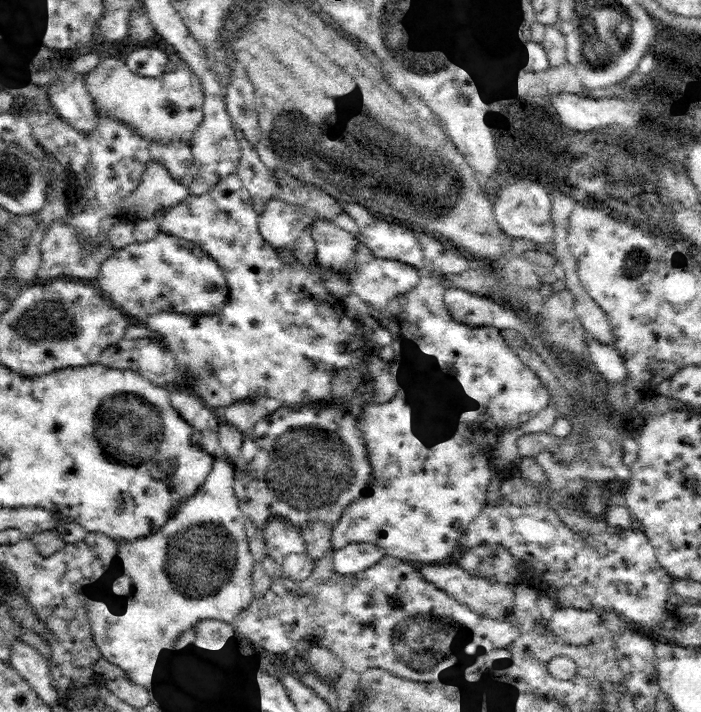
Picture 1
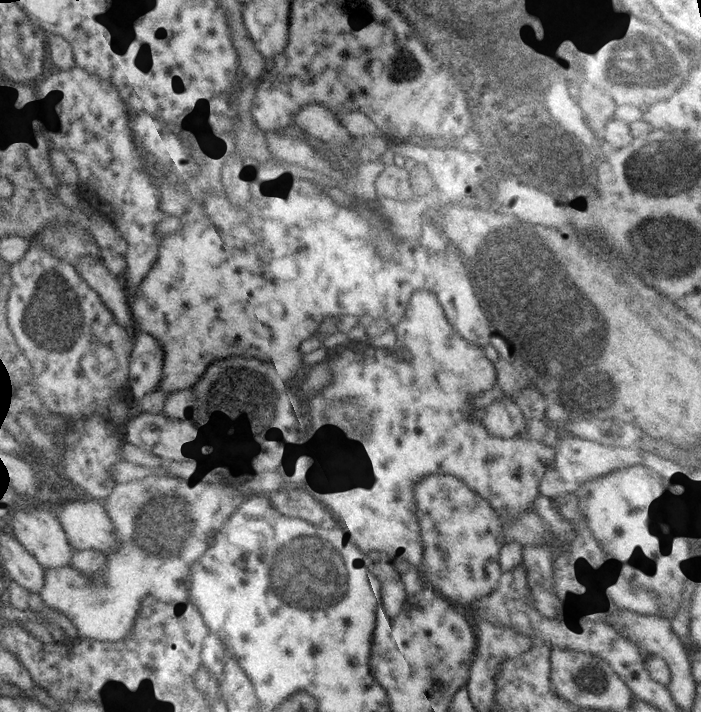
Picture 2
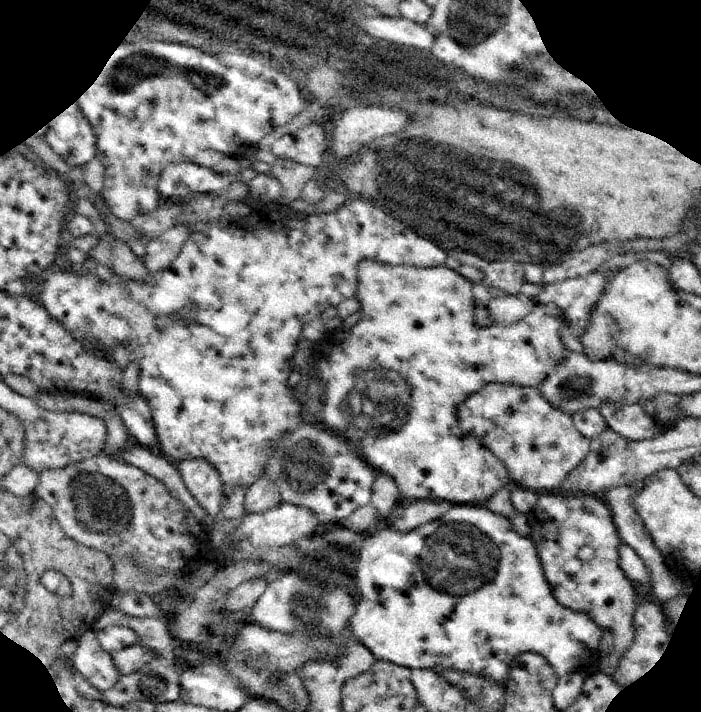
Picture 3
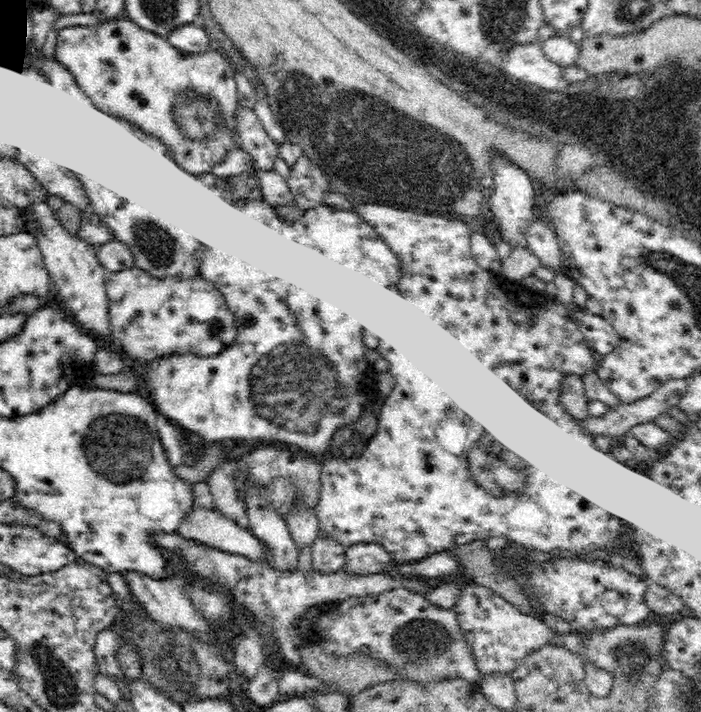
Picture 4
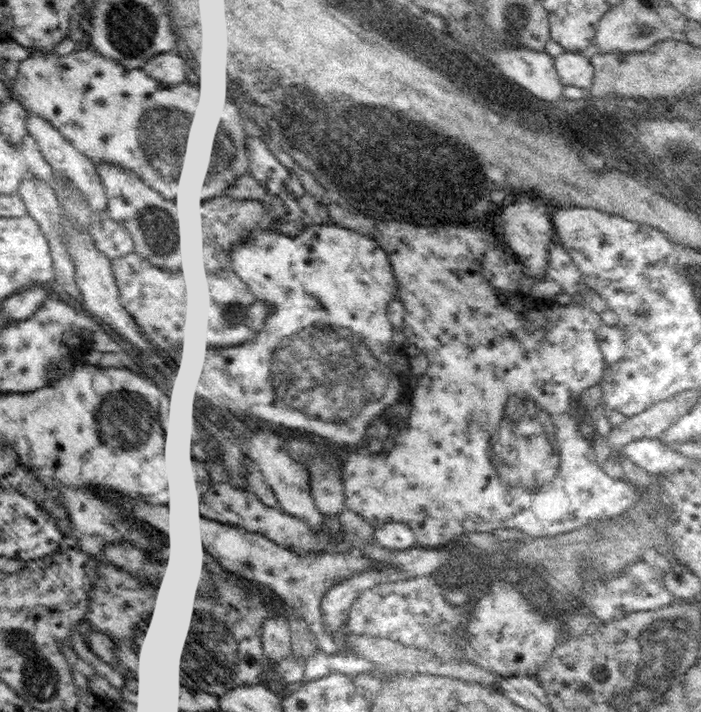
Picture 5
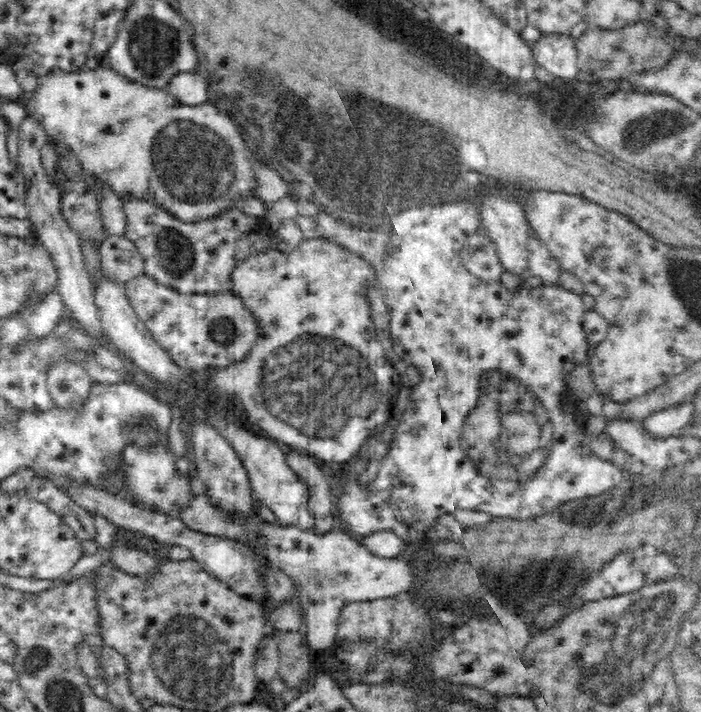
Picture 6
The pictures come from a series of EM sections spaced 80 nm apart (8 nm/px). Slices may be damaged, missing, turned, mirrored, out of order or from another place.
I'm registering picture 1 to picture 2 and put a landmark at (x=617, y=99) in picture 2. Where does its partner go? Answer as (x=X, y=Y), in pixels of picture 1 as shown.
(x=573, y=55)

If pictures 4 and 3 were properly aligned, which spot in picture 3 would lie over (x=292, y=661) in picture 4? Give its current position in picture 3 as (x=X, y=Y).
(x=186, y=590)

